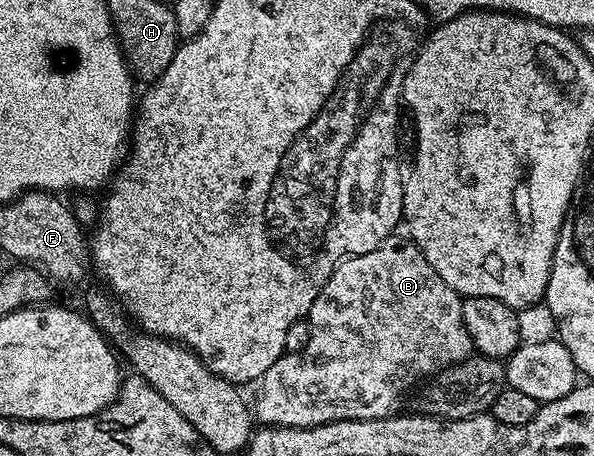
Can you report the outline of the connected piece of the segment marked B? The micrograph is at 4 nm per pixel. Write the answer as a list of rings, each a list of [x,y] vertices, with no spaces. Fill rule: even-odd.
[[[400,235],[387,237],[381,245],[374,247],[374,251],[366,251],[366,255],[358,255],[357,257],[345,257],[343,261],[336,264],[335,271],[330,275],[330,279],[326,279],[322,291],[318,291],[318,299],[314,299],[308,312],[306,320],[312,334],[306,347],[300,353],[285,352],[284,356],[279,357],[274,363],[274,367],[270,367],[270,371],[266,371],[266,375],[261,377],[258,382],[260,390],[256,393],[256,405],[254,401],[254,417],[261,426],[281,425],[282,427],[306,427],[309,429],[315,425],[341,421],[342,419],[374,419],[375,417],[393,416],[399,410],[396,408],[399,407],[400,400],[407,395],[411,385],[417,384],[416,386],[419,386],[425,379],[435,377],[437,373],[441,373],[448,366],[465,361],[473,352],[472,340],[462,319],[464,302],[460,294],[453,291],[446,283],[446,279],[442,279],[442,275],[438,275],[438,271],[434,271],[434,267],[430,267],[426,255],[415,243],[401,237]]]

